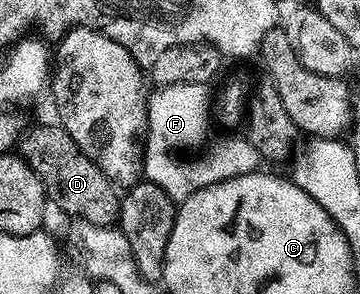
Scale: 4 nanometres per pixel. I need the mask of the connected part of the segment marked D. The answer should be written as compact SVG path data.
M44 123L26 130L19 136L18 153L26 161L45 188L47 198L69 216L84 217L89 222L111 225L121 212L121 198L114 183L96 163L79 149L79 145L57 123Z

